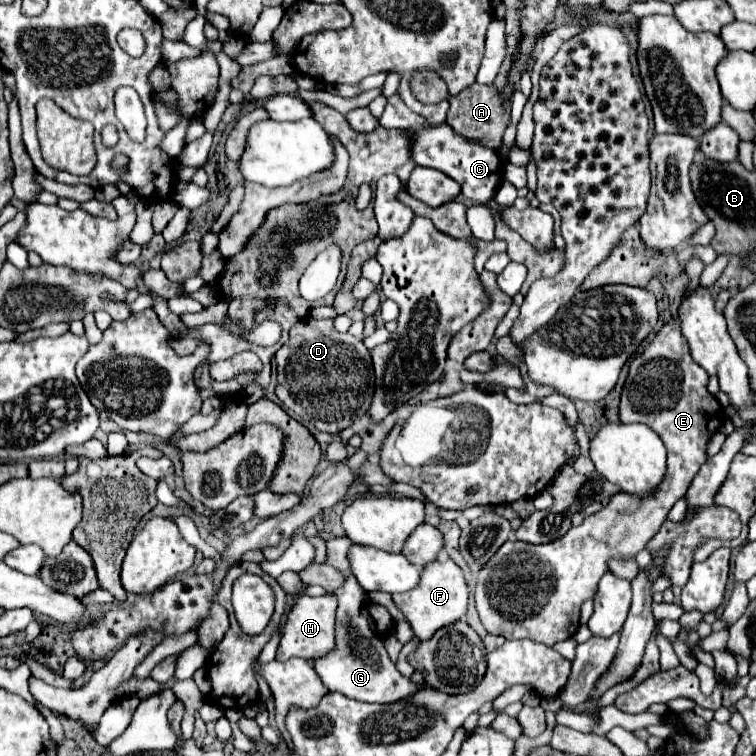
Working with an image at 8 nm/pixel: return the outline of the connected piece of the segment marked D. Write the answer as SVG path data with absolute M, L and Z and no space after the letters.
M304 319L290 331L290 339L276 351L278 387L276 395L282 405L294 411L304 421L310 421L318 431L340 433L354 419L362 417L374 395L372 359L362 339L342 335L334 329L334 319Z

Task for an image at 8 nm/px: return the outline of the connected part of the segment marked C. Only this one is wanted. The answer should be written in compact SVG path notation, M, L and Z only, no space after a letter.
M448 123L416 131L414 145L412 145L412 157L418 165L438 169L438 171L446 173L448 177L456 179L462 185L464 197L470 201L488 203L494 197L494 193L502 181L504 163L500 159L500 153L492 151L488 147L480 147L480 143L460 139L460 135L456 135L456 131L452 131L452 127L448 127Z

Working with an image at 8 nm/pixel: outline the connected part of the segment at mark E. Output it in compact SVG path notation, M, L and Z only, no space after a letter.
M672 321L662 325L652 343L632 359L628 377L622 389L620 397L620 421L622 423L644 423L650 429L654 429L660 439L664 441L668 449L668 473L662 481L656 495L648 499L636 499L628 493L616 493L606 507L602 507L598 513L588 515L582 525L572 527L564 537L544 543L544 545L532 545L518 539L508 539L496 555L478 571L476 581L476 609L480 615L482 625L492 635L502 635L506 639L534 639L548 647L552 647L558 641L564 641L572 637L578 629L580 621L580 607L586 599L594 597L598 581L608 571L610 559L634 559L638 551L642 551L648 541L658 533L660 525L666 521L666 513L672 509L672 505L682 499L696 477L700 465L706 461L706 443L708 439L718 431L718 427L724 421L724 411L720 411L720 403L716 397L712 397L706 389L708 385L708 373L694 363L688 341L684 339L680 331L680 323Z

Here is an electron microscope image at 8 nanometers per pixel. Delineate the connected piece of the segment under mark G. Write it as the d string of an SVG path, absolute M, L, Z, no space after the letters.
M348 575L346 585L336 589L334 595L338 597L336 651L314 661L316 673L320 675L320 679L330 691L338 691L350 699L358 699L366 703L396 703L428 687L426 683L414 683L410 677L404 677L390 661L382 639L370 629L368 619L360 615L360 607L368 593L356 583L354 575Z

